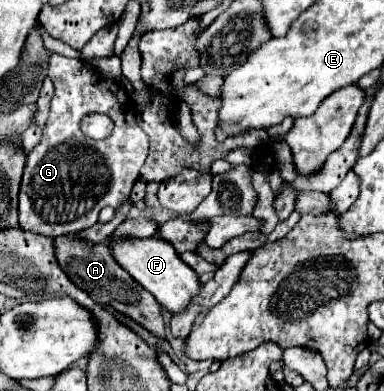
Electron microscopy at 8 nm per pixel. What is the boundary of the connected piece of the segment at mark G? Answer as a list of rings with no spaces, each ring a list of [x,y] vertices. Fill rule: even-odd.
[[[60,54],[50,56],[48,78],[54,84],[54,96],[50,104],[50,118],[44,128],[40,144],[30,152],[24,168],[24,178],[20,186],[20,228],[26,232],[44,234],[50,238],[76,234],[84,228],[90,228],[98,220],[98,212],[104,206],[120,208],[124,202],[130,202],[130,192],[134,182],[140,176],[140,168],[148,156],[148,136],[136,124],[136,106],[128,92],[118,82],[106,80],[98,70],[84,64],[78,58],[66,58]],[[88,112],[102,112],[112,118],[114,132],[106,140],[90,140],[80,132],[80,118]]]

